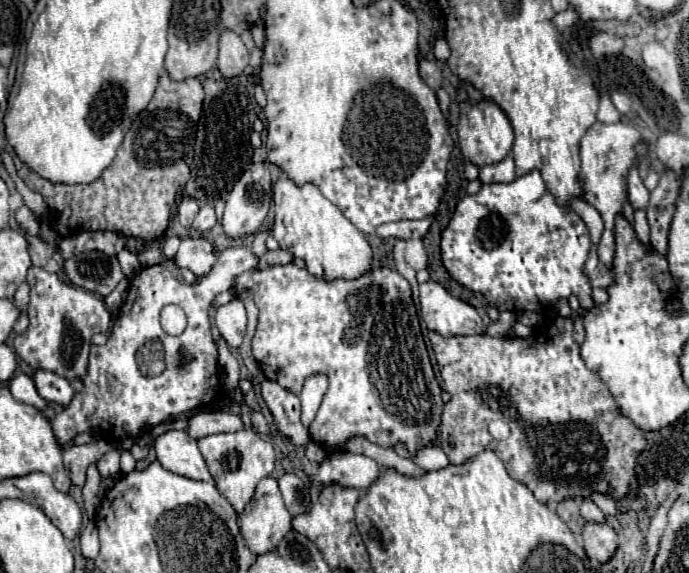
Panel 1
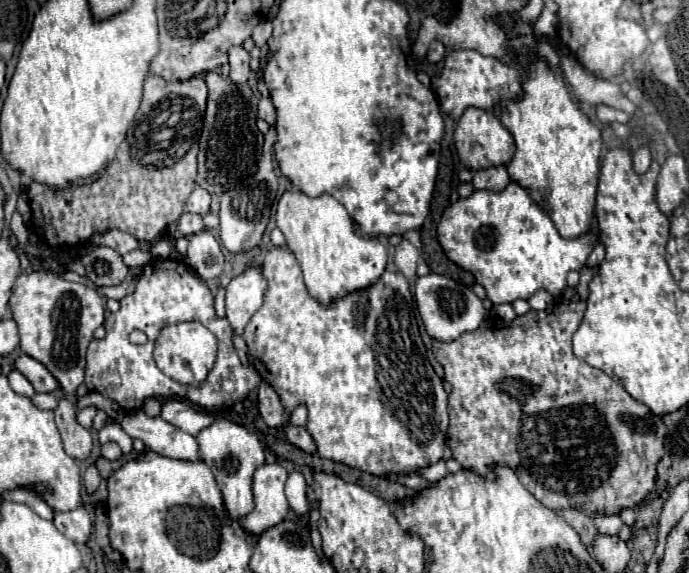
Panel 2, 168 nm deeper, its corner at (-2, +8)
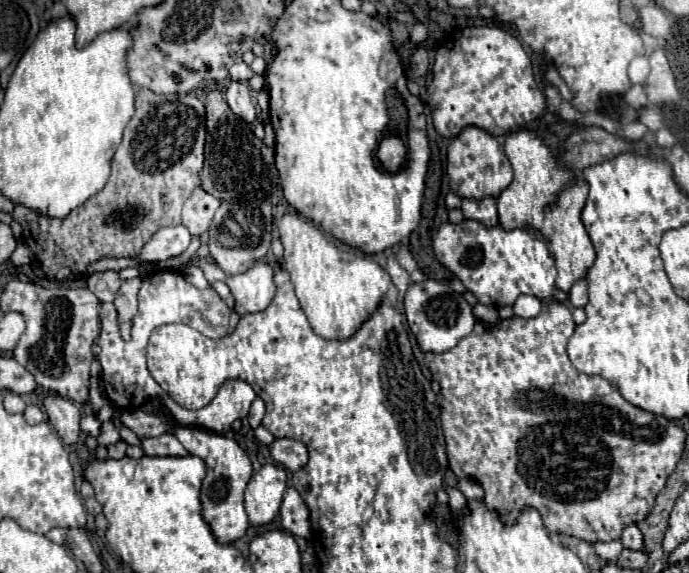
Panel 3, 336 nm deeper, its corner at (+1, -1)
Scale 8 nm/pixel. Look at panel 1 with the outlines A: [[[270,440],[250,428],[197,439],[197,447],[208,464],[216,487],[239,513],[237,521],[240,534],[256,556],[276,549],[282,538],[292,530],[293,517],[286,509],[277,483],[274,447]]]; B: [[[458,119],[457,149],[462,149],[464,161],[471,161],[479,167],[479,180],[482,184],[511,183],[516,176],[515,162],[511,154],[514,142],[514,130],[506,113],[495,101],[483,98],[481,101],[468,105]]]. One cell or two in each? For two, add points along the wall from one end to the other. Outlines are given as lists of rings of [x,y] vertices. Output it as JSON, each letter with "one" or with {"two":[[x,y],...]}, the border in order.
{"A":{"two":[[274,475],[265,476],[257,483],[253,495],[241,513]]},"B":{"two":[[510,154],[497,162],[484,164],[479,168]]}}

